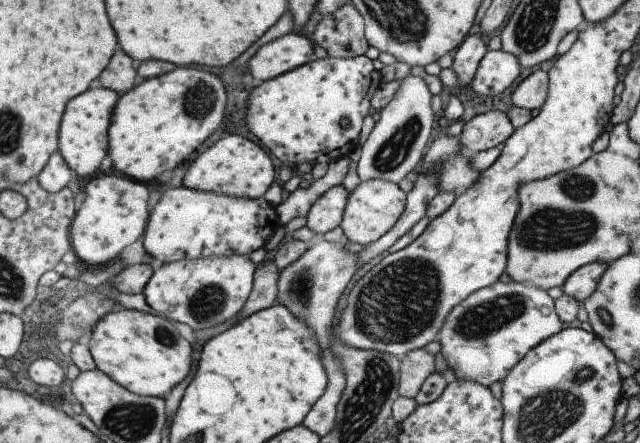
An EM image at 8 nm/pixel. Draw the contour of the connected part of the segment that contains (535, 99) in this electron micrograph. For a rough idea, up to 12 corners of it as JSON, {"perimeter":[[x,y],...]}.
{"perimeter":[[533,71],[510,94],[512,104],[537,110],[545,100],[546,72]]}

